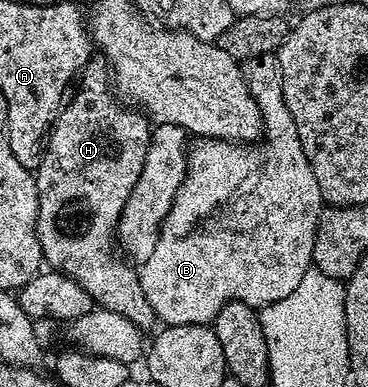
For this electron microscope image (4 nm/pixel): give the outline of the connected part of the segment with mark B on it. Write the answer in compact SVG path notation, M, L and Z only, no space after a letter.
M266 54L260 58L252 58L245 66L245 77L247 87L257 100L257 108L261 108L263 117L263 137L254 144L244 144L241 142L226 142L220 138L199 138L192 141L189 146L189 157L187 159L187 175L169 208L169 212L163 218L163 223L159 225L159 239L157 248L153 248L153 256L145 260L138 267L139 279L141 280L141 292L145 292L145 297L153 307L156 319L163 326L180 326L181 324L201 324L206 326L214 323L217 312L225 308L225 304L230 302L244 302L256 308L262 308L273 304L277 300L285 300L297 284L301 284L301 276L312 269L313 244L317 236L317 224L319 223L319 213L325 208L321 188L317 188L317 176L313 176L313 168L305 156L305 148L301 148L301 136L297 136L297 124L293 124L293 116L289 116L289 108L285 108L285 96L281 88L281 72L275 54Z

